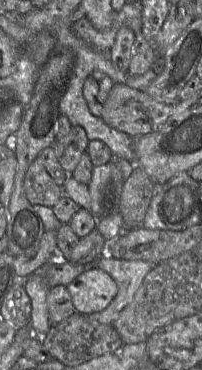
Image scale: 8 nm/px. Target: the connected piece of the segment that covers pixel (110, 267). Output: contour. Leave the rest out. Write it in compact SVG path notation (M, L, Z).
M104 253L98 258L96 266L115 280L118 291L104 310L86 316L102 324L113 324L123 308L132 301L146 275L156 265L144 260L116 259Z

